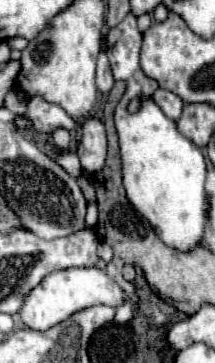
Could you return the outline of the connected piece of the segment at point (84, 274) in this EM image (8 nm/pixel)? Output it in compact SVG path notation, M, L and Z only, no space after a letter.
M69 268L69 270L59 270L49 274L37 288L33 288L19 314L27 328L49 330L59 322L65 322L75 312L97 304L119 308L125 304L125 292L113 278L109 278L99 268Z

